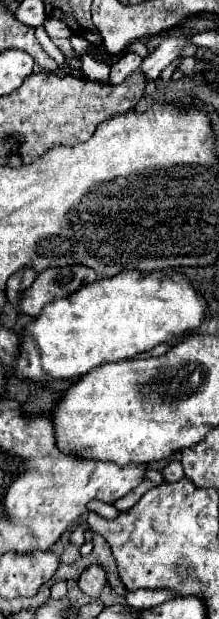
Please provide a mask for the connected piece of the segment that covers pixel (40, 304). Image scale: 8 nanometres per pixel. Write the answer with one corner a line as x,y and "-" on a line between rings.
84,265
46,269
46,273
40,273
36,281
24,291
20,307
26,315
38,317
40,311
54,299
68,297
76,293
82,285
88,285
96,279
98,275
92,269
86,269

